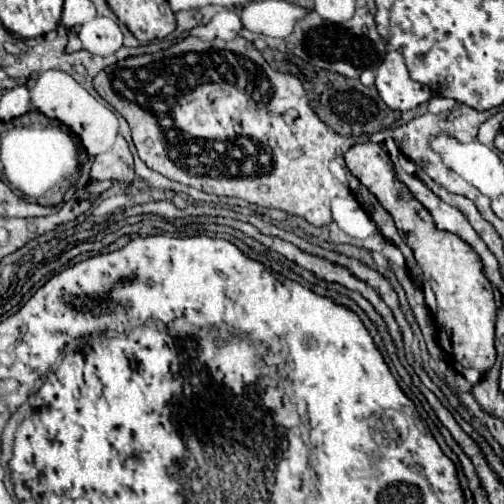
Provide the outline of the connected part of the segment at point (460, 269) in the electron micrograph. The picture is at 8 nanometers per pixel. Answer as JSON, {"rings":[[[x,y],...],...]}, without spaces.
{"rings":[[[376,142],[354,144],[344,154],[350,172],[378,198],[378,202],[392,214],[406,244],[414,250],[414,258],[424,274],[430,274],[430,286],[436,296],[436,322],[452,334],[452,354],[464,368],[476,368],[488,372],[496,362],[494,348],[494,322],[496,302],[492,284],[484,274],[484,266],[476,250],[460,240],[460,236],[440,230],[434,224],[432,214],[412,196],[408,186],[396,178],[392,160],[382,154],[382,146]]]}

